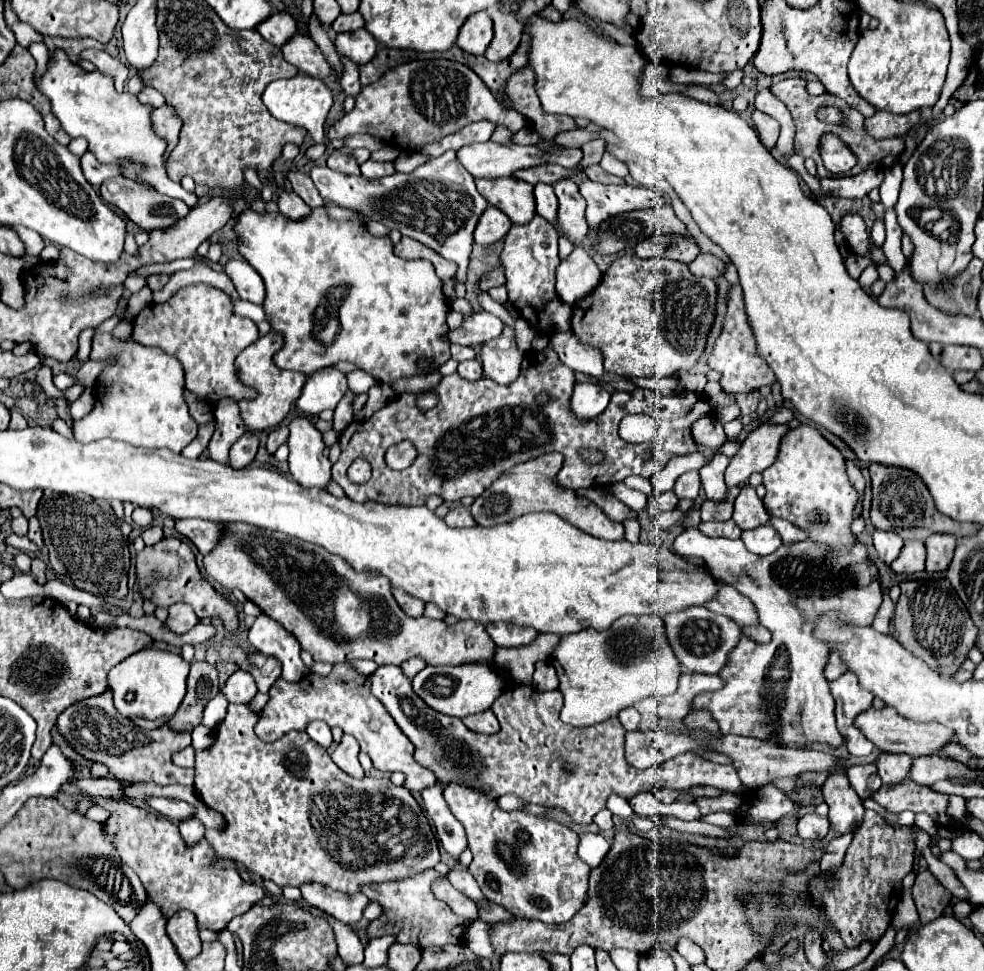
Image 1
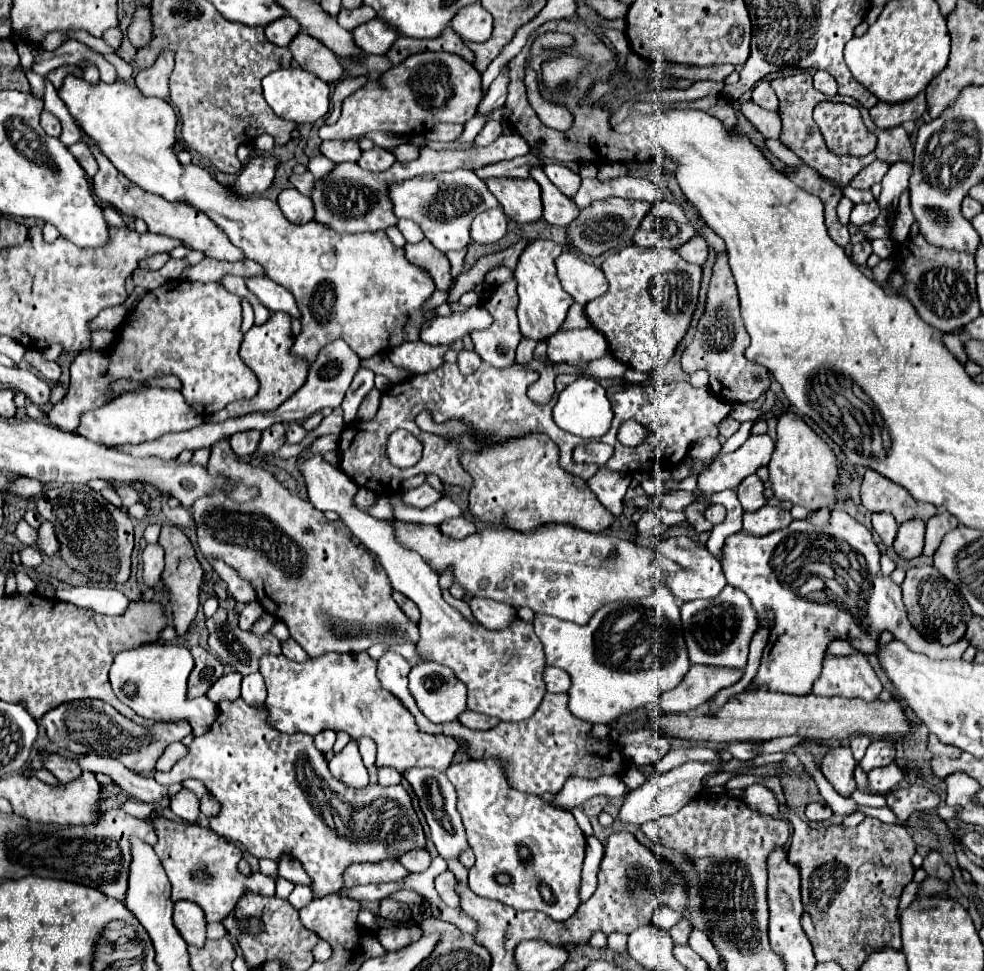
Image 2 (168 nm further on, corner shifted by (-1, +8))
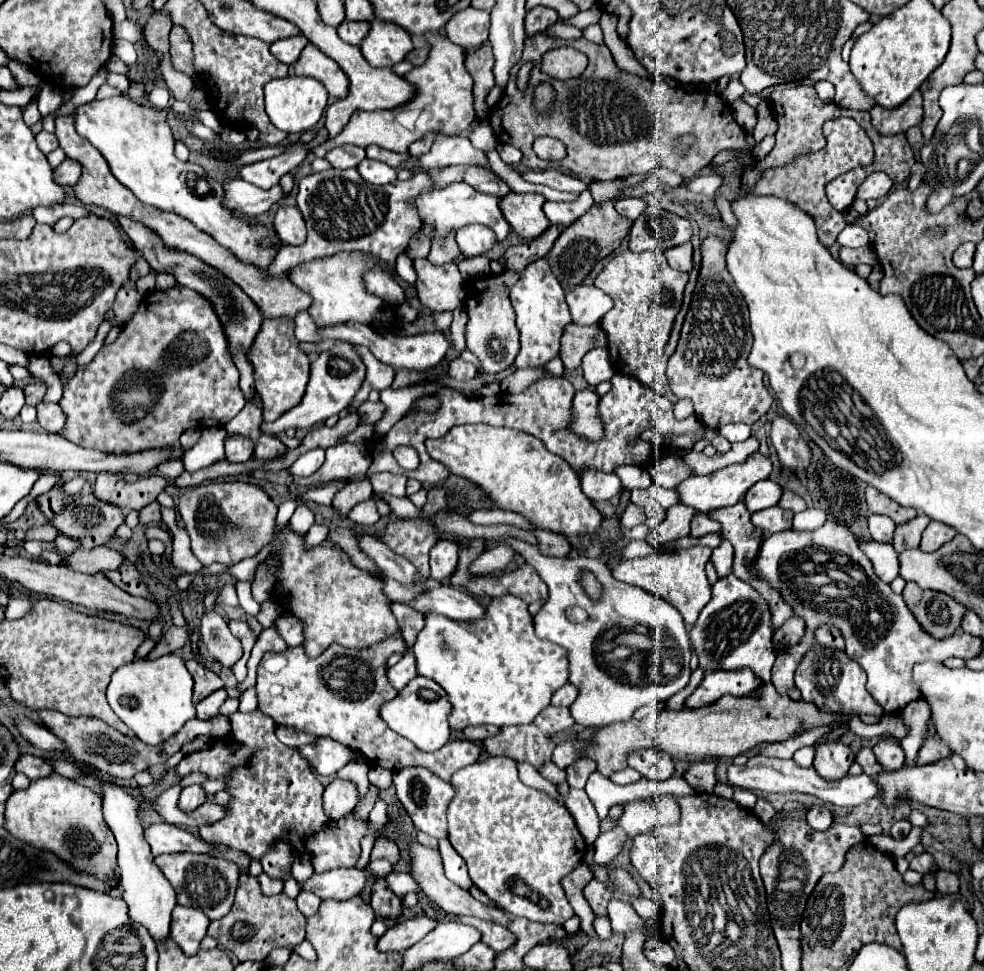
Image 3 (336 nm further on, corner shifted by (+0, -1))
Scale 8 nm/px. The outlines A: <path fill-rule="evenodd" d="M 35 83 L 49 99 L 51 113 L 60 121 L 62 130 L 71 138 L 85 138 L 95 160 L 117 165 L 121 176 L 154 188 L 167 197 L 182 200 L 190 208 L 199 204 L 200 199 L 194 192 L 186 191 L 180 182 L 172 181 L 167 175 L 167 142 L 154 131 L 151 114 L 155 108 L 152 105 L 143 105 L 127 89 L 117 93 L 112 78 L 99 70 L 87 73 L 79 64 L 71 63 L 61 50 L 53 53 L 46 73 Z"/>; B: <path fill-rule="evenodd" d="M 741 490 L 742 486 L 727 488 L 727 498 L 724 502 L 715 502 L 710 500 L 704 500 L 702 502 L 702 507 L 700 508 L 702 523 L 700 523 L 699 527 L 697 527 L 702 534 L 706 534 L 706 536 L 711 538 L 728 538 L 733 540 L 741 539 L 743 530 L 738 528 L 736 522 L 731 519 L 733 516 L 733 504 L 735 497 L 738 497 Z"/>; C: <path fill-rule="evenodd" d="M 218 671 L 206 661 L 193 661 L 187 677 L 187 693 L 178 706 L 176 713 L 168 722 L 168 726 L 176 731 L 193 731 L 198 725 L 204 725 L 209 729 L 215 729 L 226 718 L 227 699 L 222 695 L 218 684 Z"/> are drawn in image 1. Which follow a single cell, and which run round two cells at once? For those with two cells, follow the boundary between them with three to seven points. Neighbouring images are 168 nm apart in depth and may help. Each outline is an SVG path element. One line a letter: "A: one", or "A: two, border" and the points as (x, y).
A: one
B: two, border (730, 518), (722, 521), (702, 522)
C: two, border (220, 693), (216, 694), (201, 711), (201, 724)

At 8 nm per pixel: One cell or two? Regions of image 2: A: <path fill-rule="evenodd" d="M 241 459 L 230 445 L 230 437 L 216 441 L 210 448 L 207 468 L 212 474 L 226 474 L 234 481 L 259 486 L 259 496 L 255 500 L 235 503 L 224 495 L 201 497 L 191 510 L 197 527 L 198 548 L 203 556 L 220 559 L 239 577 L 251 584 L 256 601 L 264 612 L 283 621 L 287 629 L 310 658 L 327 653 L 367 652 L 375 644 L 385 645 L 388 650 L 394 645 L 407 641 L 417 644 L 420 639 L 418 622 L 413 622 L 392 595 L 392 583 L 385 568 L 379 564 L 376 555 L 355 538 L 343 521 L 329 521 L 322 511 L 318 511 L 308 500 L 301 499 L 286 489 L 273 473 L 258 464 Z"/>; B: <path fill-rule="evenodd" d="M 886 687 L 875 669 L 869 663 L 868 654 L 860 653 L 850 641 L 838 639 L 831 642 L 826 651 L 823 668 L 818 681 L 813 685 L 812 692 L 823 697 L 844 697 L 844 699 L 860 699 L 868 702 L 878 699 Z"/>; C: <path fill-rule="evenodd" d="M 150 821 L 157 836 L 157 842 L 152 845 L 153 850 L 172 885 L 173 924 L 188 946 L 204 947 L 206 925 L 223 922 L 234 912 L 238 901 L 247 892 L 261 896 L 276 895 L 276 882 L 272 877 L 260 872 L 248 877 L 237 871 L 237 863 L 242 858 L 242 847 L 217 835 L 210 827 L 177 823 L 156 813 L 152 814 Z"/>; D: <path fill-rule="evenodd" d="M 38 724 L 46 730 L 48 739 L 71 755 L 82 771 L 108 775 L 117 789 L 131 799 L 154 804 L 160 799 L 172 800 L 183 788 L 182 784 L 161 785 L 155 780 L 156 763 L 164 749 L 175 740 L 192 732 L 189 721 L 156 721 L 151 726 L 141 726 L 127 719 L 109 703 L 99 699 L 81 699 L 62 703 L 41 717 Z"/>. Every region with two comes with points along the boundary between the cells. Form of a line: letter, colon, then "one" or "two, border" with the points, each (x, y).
A: one
B: two, border (859, 652), (846, 656), (826, 656)
C: two, border (174, 902), (179, 899), (191, 900), (202, 910), (207, 923)
D: two, border (73, 757), (94, 752), (114, 757), (134, 772), (152, 775)

